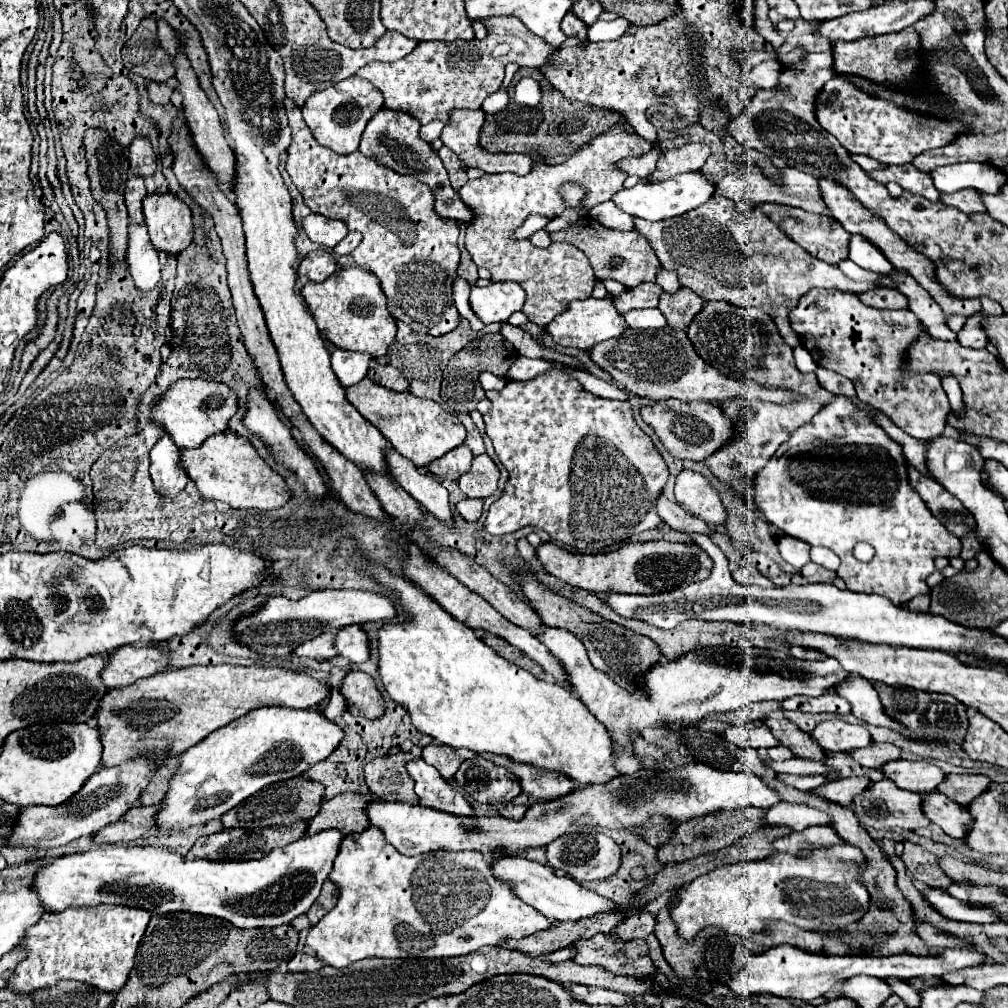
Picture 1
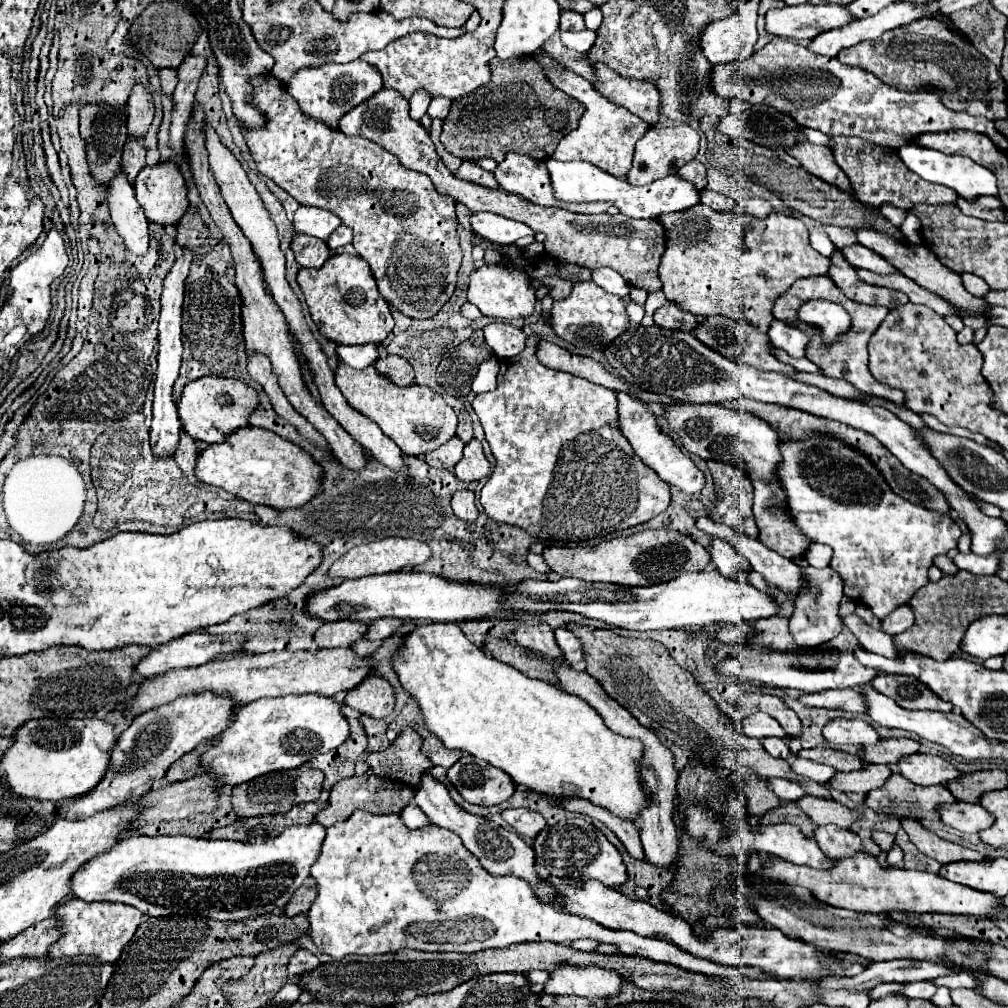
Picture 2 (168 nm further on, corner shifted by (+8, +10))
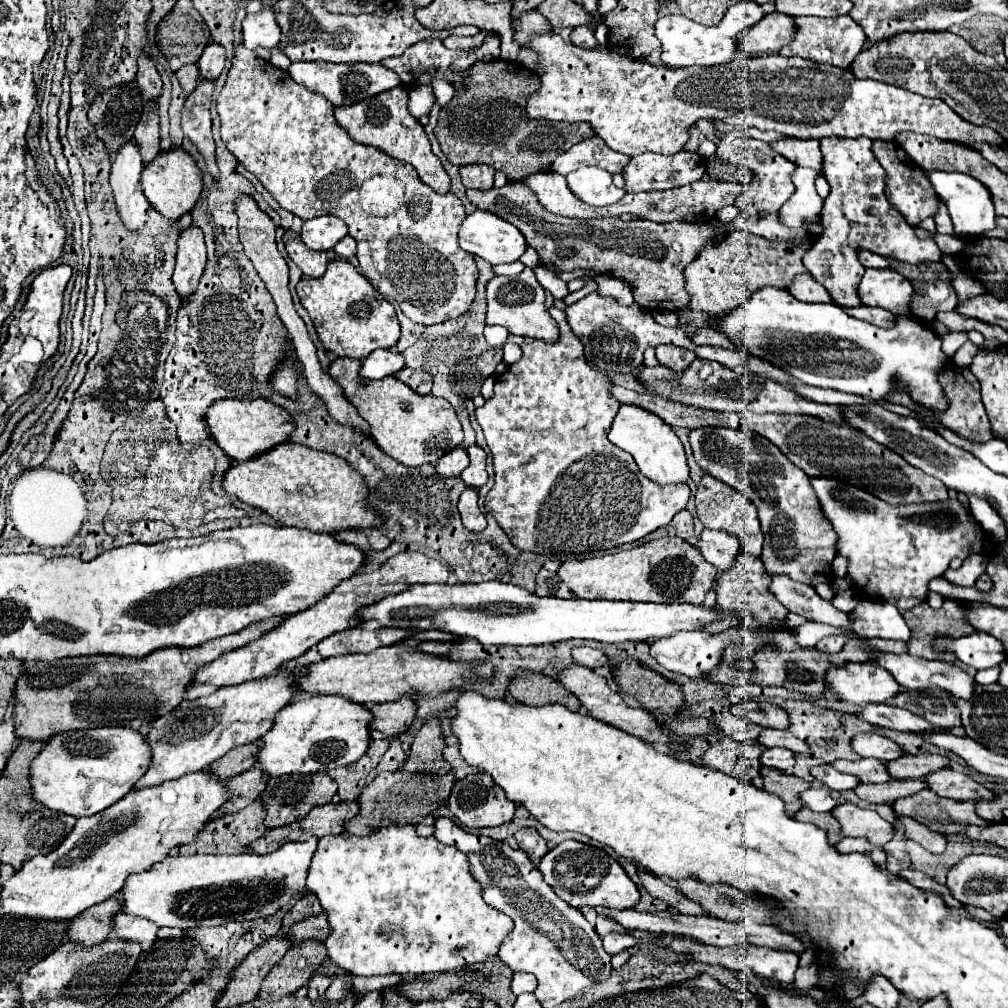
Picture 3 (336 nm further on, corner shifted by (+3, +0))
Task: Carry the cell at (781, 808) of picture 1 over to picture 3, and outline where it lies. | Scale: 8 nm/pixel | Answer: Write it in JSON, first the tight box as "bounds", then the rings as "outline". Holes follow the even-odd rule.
{"bounds":[831,804,893,846],"outline":[[[837,804],[831,810],[831,816],[839,822],[841,836],[857,836],[873,842],[875,846],[883,846],[893,836],[893,826],[885,822],[877,812],[863,810],[855,804]]]}

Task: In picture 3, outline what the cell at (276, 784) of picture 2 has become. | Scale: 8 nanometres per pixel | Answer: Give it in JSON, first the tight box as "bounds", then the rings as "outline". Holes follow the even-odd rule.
{"bounds":[261,774,337,828],"outline":[[[309,774],[309,776],[281,776],[281,778],[269,778],[265,790],[261,792],[261,802],[265,808],[265,826],[277,828],[287,826],[299,818],[305,818],[311,808],[329,804],[333,794],[337,792],[337,782],[327,774]]]}

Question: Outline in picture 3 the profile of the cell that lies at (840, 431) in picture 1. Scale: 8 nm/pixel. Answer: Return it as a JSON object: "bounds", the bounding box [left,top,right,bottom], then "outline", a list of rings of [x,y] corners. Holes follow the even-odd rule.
{"bounds":[811,476,991,614],"outline":[[[817,476],[817,478],[811,478],[811,486],[819,498],[823,516],[831,522],[833,530],[837,532],[837,544],[835,544],[837,554],[849,560],[847,574],[851,582],[857,586],[853,590],[857,592],[859,600],[889,602],[903,614],[905,610],[911,610],[913,606],[921,604],[927,598],[929,582],[935,576],[945,574],[953,558],[965,560],[973,552],[979,552],[979,554],[989,552],[991,540],[987,538],[985,542],[983,532],[975,530],[973,524],[969,524],[967,510],[961,506],[959,500],[915,504],[915,506],[889,506],[887,502],[881,502],[881,498],[873,496],[871,492],[859,486],[853,486],[849,482],[843,482],[839,478]]]}

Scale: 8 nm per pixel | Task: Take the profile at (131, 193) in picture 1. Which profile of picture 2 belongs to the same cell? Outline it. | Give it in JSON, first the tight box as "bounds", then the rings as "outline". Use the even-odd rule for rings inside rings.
{"bounds":[122,136,146,180],"outline":[[[128,136],[124,144],[124,154],[122,154],[122,168],[128,172],[128,180],[134,180],[136,174],[146,166],[146,148],[144,148],[144,138],[140,136]]]}

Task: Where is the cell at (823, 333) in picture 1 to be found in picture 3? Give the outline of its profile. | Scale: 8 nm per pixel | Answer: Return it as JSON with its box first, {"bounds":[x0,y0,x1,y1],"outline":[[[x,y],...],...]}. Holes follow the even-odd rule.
{"bounds":[789,274,833,302],"outline":[[[809,274],[797,276],[793,280],[793,284],[789,286],[789,292],[801,302],[833,302],[829,298],[829,292],[825,290],[825,286],[815,282]]]}

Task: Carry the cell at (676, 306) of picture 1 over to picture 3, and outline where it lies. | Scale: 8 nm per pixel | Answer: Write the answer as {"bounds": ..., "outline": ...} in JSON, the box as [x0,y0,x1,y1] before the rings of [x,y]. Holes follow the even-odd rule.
{"bounds":[655,344,697,370],"outline":[[[661,344],[661,346],[657,346],[655,352],[657,352],[657,360],[673,370],[683,370],[697,358],[695,352],[685,350],[685,348],[677,348],[673,344]]]}

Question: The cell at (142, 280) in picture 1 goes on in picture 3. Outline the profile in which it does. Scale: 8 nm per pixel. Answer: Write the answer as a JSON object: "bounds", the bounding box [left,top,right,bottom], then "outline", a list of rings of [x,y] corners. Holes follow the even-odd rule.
{"bounds":[111,142,149,232],"outline":[[[135,142],[125,144],[113,158],[111,166],[111,188],[117,204],[117,214],[129,232],[139,232],[147,222],[149,202],[143,196],[139,178],[143,162]]]}

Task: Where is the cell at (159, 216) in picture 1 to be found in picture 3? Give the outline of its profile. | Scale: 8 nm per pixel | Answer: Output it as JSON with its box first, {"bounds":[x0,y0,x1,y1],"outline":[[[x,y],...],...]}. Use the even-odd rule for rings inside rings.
{"bounds":[141,150,203,220],"outline":[[[169,150],[169,152],[159,154],[149,166],[145,166],[141,174],[141,186],[143,186],[143,194],[149,200],[151,208],[155,208],[159,214],[163,214],[169,220],[179,220],[183,214],[187,214],[197,204],[203,182],[201,182],[197,164],[187,152]]]}

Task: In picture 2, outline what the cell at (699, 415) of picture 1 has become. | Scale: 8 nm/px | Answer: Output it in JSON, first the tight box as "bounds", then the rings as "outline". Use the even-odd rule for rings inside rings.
{"bounds":[666,404,812,560],"outline":[[[676,404],[666,410],[666,420],[670,430],[680,436],[682,446],[700,456],[702,460],[720,460],[724,464],[736,466],[754,486],[754,518],[760,530],[760,542],[766,548],[772,548],[780,556],[794,560],[806,554],[806,548],[812,544],[804,532],[794,524],[786,494],[782,490],[776,468],[782,460],[780,456],[780,434],[770,424],[764,424],[760,418],[748,412],[736,412],[724,408],[722,404]]]}

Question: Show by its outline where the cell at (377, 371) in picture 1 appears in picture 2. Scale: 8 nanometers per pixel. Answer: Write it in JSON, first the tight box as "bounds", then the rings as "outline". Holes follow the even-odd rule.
{"bounds":[374,356,414,386],"outline":[[[382,356],[376,360],[374,368],[388,376],[392,382],[396,382],[396,386],[410,386],[414,384],[414,370],[410,366],[408,360],[404,360],[402,356]]]}

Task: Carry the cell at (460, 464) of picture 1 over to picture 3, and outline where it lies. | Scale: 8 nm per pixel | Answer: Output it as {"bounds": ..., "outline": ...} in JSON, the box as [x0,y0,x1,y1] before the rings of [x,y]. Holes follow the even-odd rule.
{"bounds":[435,446,469,478],"outline":[[[457,446],[455,450],[451,450],[443,458],[439,458],[439,462],[435,464],[435,470],[443,478],[455,478],[467,468],[467,464],[469,464],[467,452],[461,446]]]}

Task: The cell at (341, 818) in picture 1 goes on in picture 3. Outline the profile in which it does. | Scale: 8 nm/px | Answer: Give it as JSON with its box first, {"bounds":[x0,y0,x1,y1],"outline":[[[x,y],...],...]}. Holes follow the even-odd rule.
{"bounds":[343,772,453,836],"outline":[[[385,772],[379,774],[369,786],[365,786],[365,790],[357,796],[359,802],[359,814],[349,820],[343,828],[347,834],[353,836],[365,836],[369,834],[373,828],[379,826],[389,826],[389,824],[397,824],[397,826],[405,826],[405,824],[419,824],[423,822],[423,818],[431,816],[433,810],[443,804],[453,788],[453,774],[445,774],[445,776],[427,776],[427,774],[405,774],[405,772]]]}

